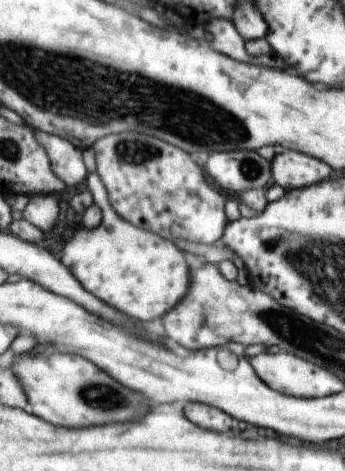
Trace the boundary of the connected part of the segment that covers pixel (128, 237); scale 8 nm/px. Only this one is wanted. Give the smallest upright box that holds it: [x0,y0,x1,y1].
[60,173,190,321]

